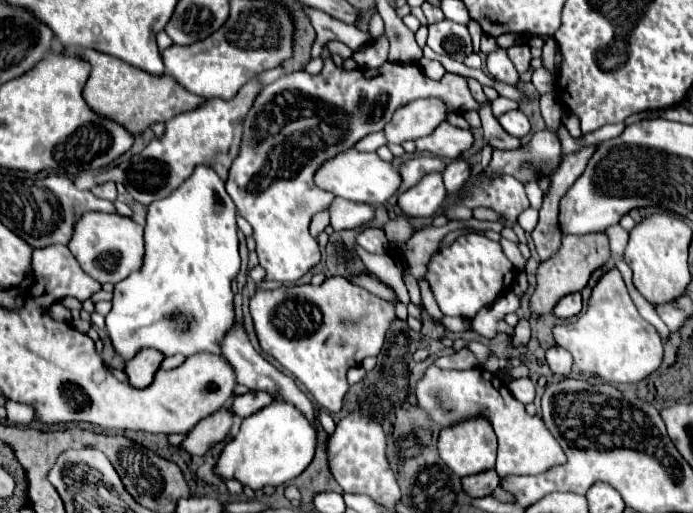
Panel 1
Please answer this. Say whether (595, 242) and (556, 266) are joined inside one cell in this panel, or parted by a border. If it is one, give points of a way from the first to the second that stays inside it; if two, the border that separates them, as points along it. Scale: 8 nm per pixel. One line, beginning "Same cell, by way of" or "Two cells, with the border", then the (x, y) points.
Same cell, by way of (576, 255)

